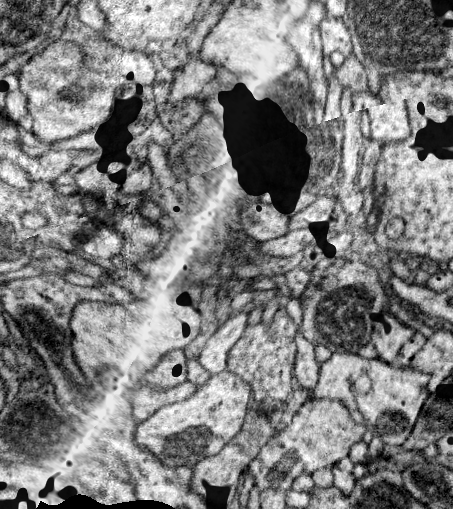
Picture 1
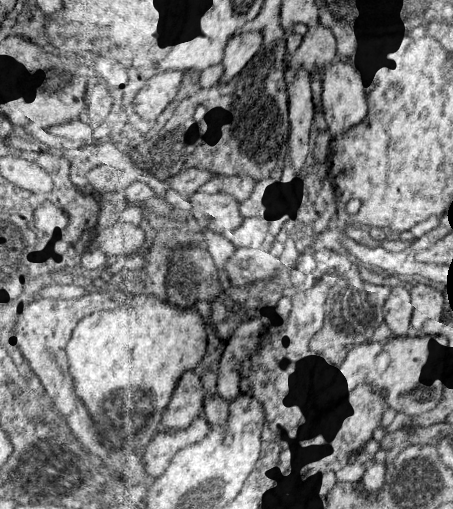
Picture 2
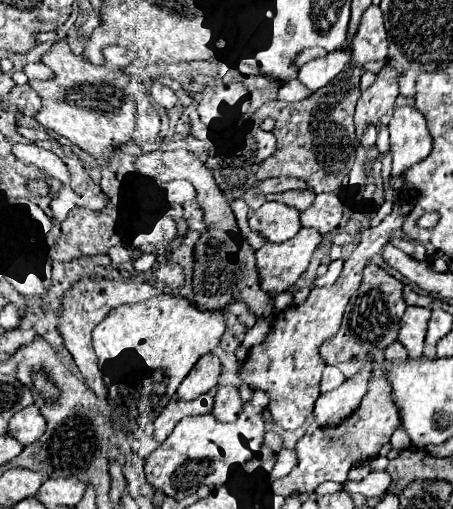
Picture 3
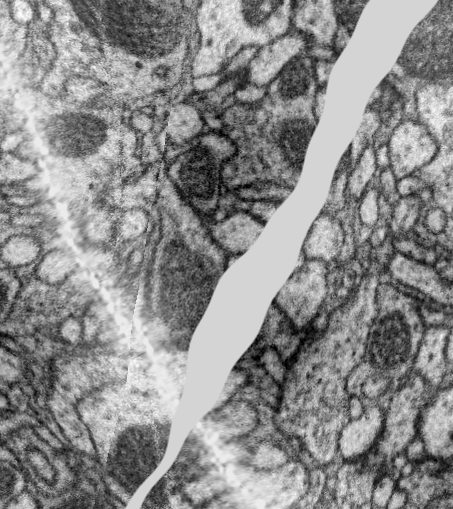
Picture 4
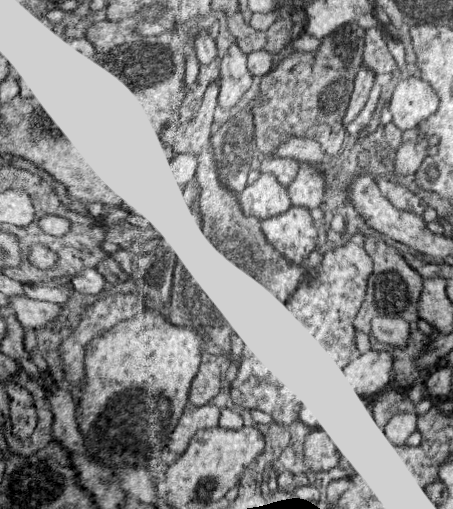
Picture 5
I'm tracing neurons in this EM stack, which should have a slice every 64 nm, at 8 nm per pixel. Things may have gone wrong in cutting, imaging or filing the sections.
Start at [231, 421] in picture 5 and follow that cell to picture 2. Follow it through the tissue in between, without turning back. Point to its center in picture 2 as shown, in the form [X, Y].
[217, 411]

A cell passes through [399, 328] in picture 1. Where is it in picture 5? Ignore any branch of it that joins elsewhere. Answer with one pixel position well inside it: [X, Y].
[435, 309]

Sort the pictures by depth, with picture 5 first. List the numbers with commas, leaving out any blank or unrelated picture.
5, 4, 3, 2, 1

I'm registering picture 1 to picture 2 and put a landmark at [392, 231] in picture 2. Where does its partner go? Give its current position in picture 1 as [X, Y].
[432, 263]

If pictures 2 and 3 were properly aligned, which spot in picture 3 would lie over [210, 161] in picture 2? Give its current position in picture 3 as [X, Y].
[282, 169]

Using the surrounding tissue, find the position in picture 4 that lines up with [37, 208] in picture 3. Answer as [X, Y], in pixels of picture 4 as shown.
[16, 273]

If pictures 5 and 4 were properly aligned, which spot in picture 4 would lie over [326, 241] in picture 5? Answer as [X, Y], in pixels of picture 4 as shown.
[335, 297]

